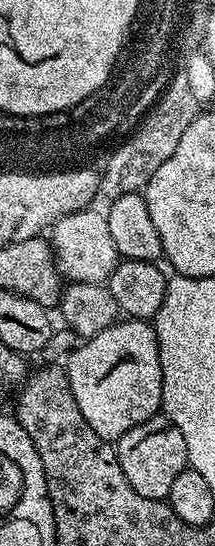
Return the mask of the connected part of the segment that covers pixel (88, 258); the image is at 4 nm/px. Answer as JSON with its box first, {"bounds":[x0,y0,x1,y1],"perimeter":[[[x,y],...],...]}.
{"bounds":[49,211,121,284],"perimeter":[[[91,211],[69,212],[55,221],[49,229],[49,243],[55,251],[55,264],[59,268],[59,275],[76,284],[106,284],[121,259],[117,245],[109,235],[106,215],[102,211]]]}

